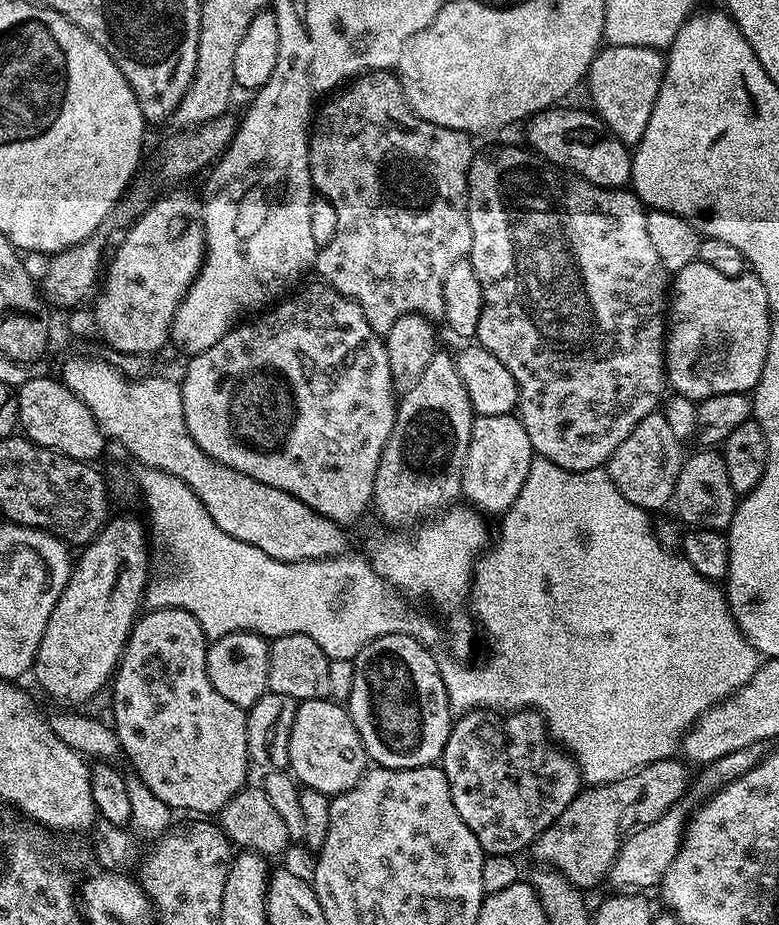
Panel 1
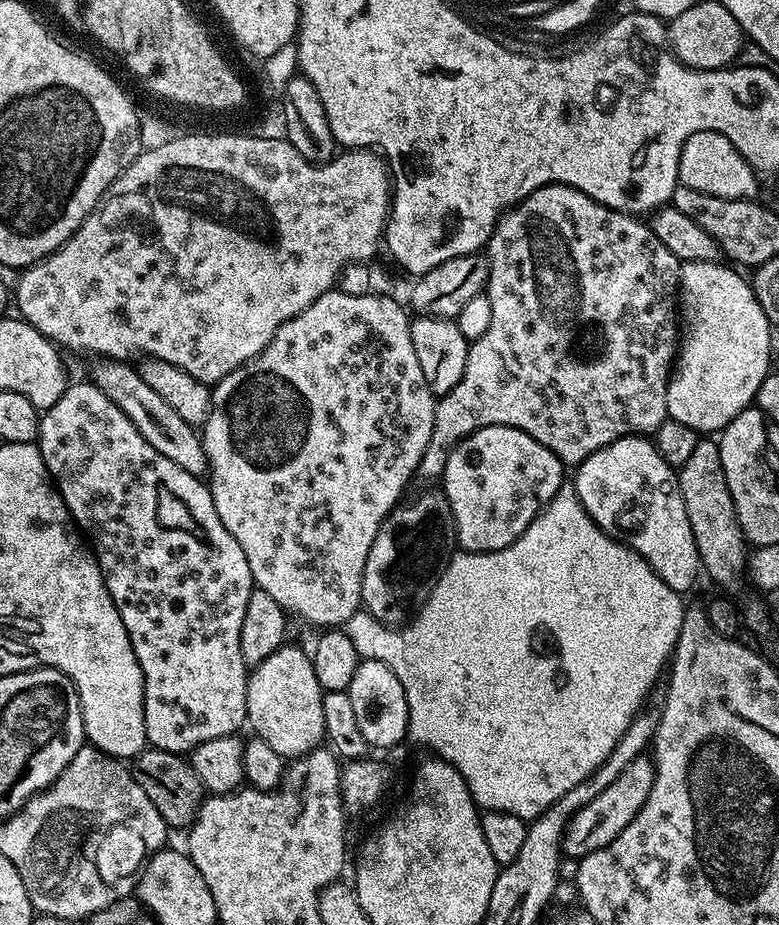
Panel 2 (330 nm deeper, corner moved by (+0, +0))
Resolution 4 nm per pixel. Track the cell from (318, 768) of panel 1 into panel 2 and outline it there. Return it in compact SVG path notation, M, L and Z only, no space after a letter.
M282 646L251 669L246 690L247 727L253 728L259 739L270 742L285 758L304 756L321 747L325 739L322 718L324 692L314 678L311 655L300 648Z

